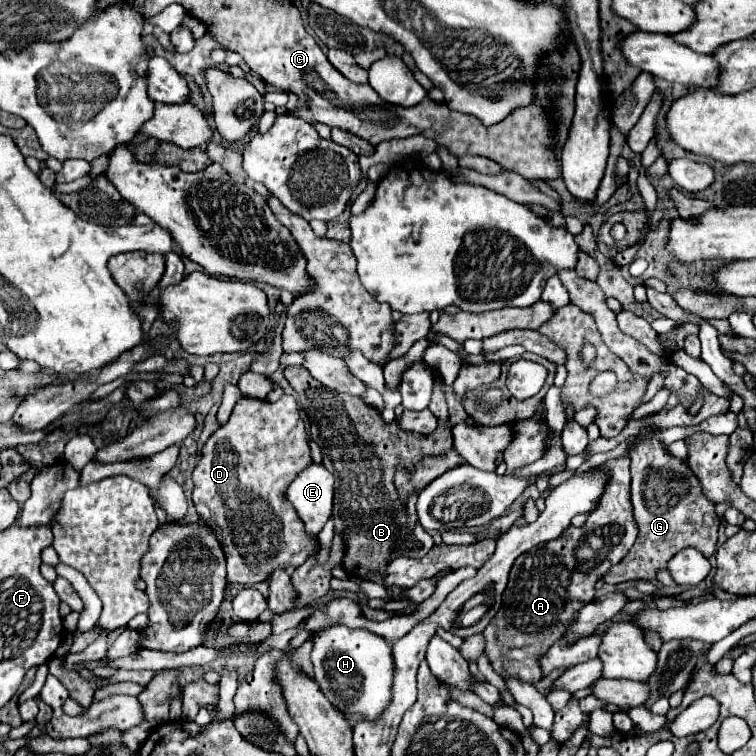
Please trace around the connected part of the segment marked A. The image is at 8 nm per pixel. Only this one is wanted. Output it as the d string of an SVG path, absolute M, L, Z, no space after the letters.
M627 456L603 462L599 472L605 472L609 478L587 524L583 528L569 526L559 538L523 552L509 572L503 604L483 630L485 656L501 676L515 676L527 684L537 684L543 678L537 658L559 640L569 624L573 624L579 608L593 600L595 582L629 552L637 538L629 494L631 476Z

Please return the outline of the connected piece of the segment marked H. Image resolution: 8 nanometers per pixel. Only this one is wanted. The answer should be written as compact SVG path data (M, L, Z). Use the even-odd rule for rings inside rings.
M333 624L311 636L313 678L327 700L343 714L359 714L365 722L375 722L391 704L391 684L395 660L391 658L389 642L365 628L347 628Z

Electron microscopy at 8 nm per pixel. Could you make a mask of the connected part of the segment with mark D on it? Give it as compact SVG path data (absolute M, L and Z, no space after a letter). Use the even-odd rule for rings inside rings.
M283 394L277 402L241 396L229 422L205 442L201 460L193 470L193 504L223 544L229 586L263 582L275 568L297 568L311 558L311 552L319 550L319 540L307 536L303 520L285 498L285 488L309 464L305 424L289 394ZM245 494L251 500L243 500Z

